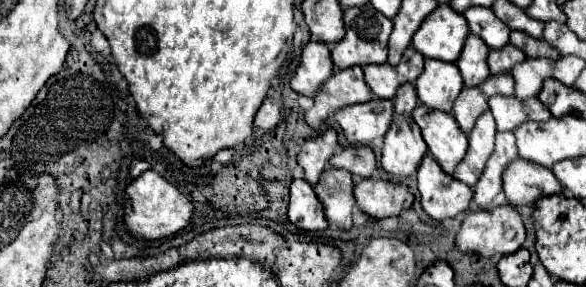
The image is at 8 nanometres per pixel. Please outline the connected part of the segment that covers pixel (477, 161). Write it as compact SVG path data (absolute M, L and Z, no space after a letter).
M490 111L480 115L474 129L468 135L468 151L464 159L456 165L456 171L452 173L454 179L474 187L480 179L480 173L484 171L484 165L488 157L494 151L494 135L496 135L496 123Z

